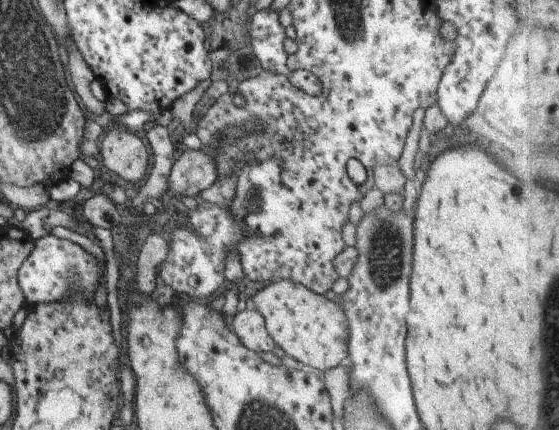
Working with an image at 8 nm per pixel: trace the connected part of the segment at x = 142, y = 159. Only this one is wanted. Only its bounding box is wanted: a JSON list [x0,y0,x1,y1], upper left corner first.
[100,126,149,183]

